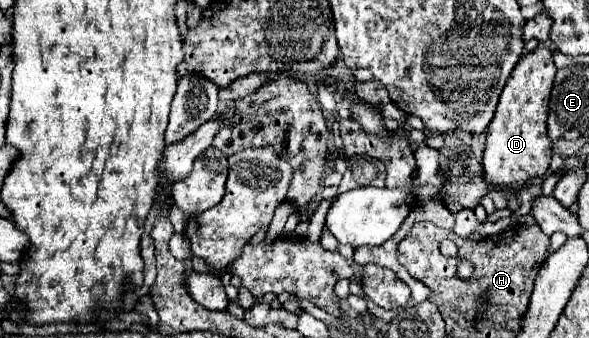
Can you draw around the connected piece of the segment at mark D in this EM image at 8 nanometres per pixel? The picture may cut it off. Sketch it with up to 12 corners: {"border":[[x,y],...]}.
{"border":[[544,45],[522,55],[486,131],[492,185],[546,173],[556,71]]}

